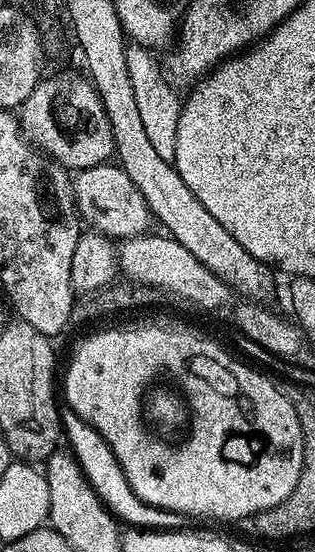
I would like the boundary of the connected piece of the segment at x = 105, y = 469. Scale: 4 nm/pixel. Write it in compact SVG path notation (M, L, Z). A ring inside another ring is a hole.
M69 407L63 408L61 414L64 441L65 444L66 441L70 444L67 445L69 452L73 453L83 475L96 491L98 498L106 504L107 509L118 518L123 526L143 531L186 531L191 528L191 518L187 517L185 513L168 511L144 503L144 499L140 499L136 495L136 491L132 491L132 487L128 487L128 479L124 479L124 471L120 467L120 463L116 463L116 455L112 455L112 447L108 447L108 443L104 443L104 435L100 435L100 431L96 431L88 423L84 423L84 419L80 419L80 415L73 413Z

